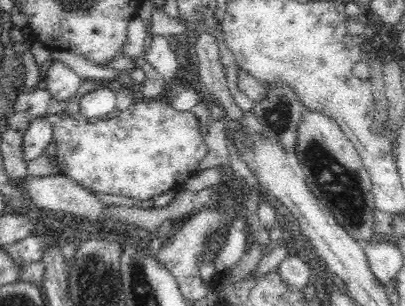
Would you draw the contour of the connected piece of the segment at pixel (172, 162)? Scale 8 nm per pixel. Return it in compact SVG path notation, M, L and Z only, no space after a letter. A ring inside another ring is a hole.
M161 100L133 103L127 110L121 111L118 117L106 120L78 119L65 111L56 115L46 115L54 131L53 142L57 146L54 157L60 165L60 173L89 192L123 196L133 199L134 202L152 202L152 198L164 192L183 190L185 180L197 173L199 163L209 150L199 130L197 117L191 111L179 112L171 104Z

